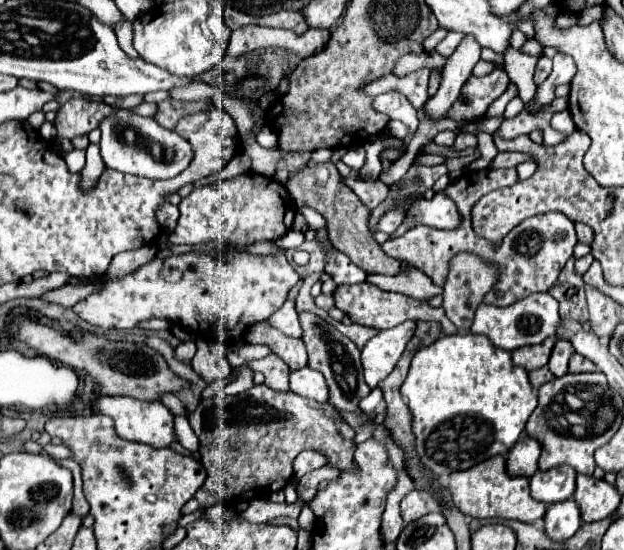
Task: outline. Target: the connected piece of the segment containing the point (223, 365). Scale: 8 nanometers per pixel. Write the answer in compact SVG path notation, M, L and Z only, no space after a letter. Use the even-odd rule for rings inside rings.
M205 338L197 340L197 354L191 360L191 366L207 384L225 379L232 372L227 360L227 346Z

